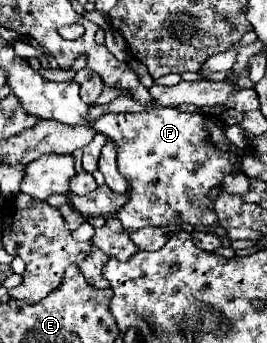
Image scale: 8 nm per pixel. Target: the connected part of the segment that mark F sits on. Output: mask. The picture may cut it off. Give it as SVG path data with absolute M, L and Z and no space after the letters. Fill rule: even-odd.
M158 108L140 114L106 114L92 124L118 146L118 172L128 180L128 202L118 210L118 220L126 232L136 232L146 226L190 224L190 226L216 226L214 190L220 190L224 176L242 172L244 150L226 138L228 124L220 118L180 112L178 108Z

